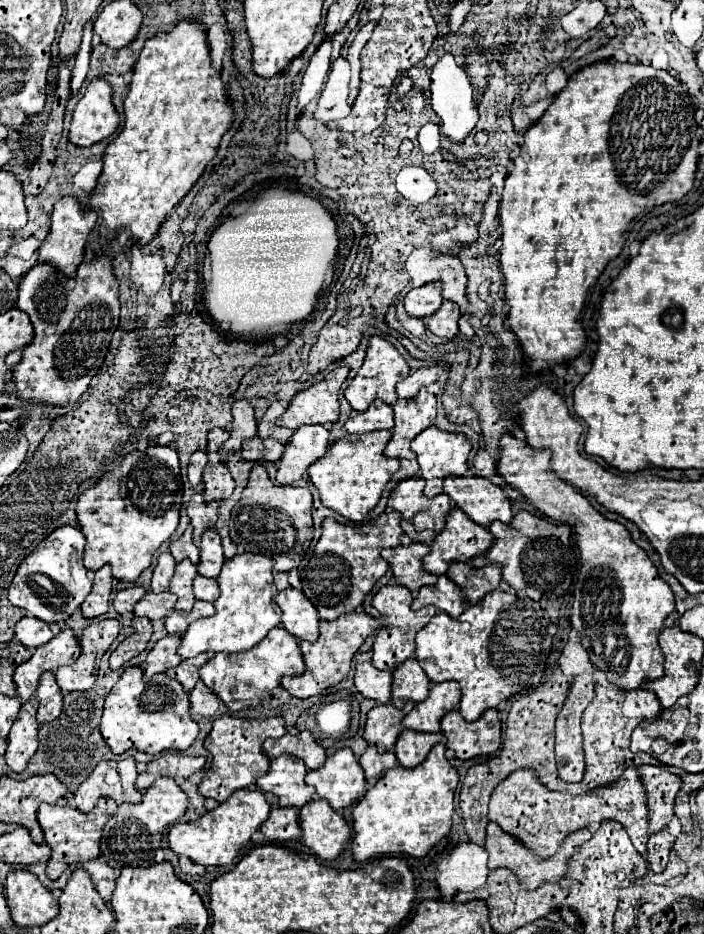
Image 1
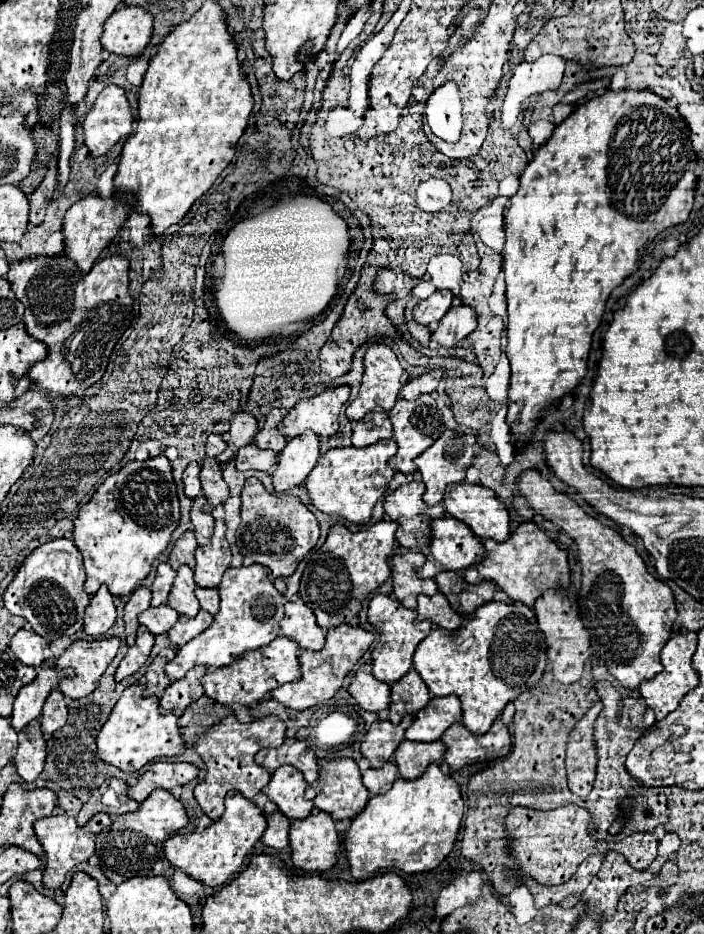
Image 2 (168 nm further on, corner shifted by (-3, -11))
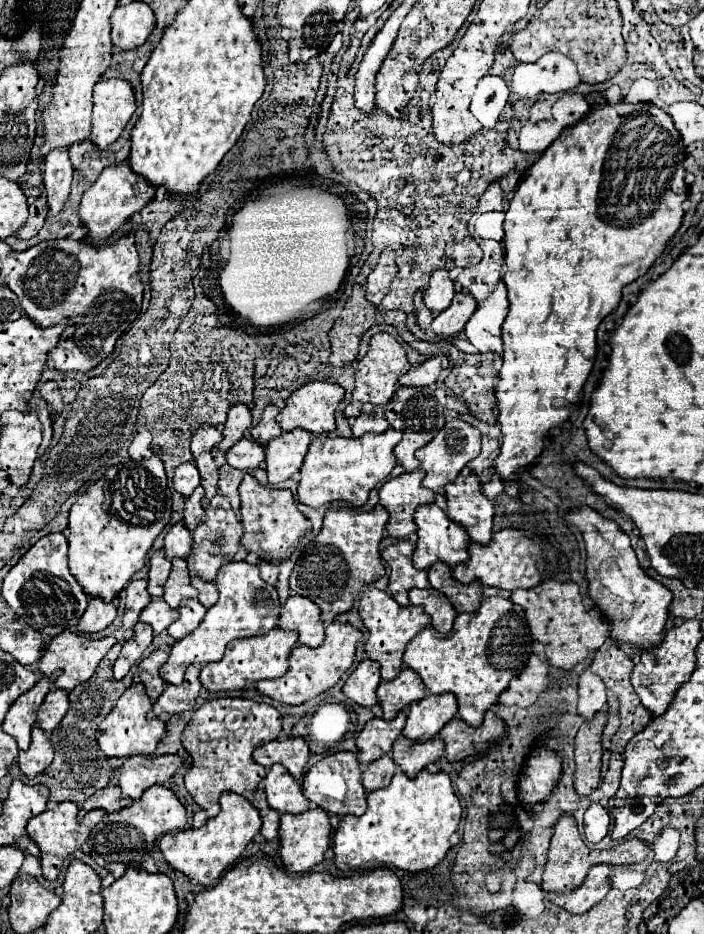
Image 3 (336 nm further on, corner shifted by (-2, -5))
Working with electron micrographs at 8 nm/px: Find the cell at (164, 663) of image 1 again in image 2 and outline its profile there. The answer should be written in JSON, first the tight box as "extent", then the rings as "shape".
{"extent":[146,647,176,697],"shape":[[[166,647],[148,665],[148,669],[146,669],[146,691],[148,691],[148,695],[158,695],[158,697],[164,695],[164,689],[170,685],[170,677],[166,675],[164,667],[168,661],[174,659],[174,655],[176,655],[176,649]]]}

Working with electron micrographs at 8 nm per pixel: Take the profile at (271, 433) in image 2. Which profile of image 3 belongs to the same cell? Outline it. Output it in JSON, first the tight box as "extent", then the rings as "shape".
{"extent":[251,405,281,445],"shape":[[[269,405],[269,407],[263,411],[261,421],[251,429],[251,437],[253,437],[259,445],[267,445],[273,437],[279,437],[279,435],[281,435],[281,427],[279,427],[277,421],[275,421],[277,413],[279,413],[279,407],[277,407],[277,405]]]}

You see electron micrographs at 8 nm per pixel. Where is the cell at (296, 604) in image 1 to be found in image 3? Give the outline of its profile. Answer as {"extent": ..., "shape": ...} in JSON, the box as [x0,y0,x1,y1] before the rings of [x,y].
{"extent":[279,595,325,647],"shape":[[[291,595],[283,605],[279,627],[285,631],[297,631],[299,643],[307,647],[319,647],[325,639],[321,609],[299,595]]]}

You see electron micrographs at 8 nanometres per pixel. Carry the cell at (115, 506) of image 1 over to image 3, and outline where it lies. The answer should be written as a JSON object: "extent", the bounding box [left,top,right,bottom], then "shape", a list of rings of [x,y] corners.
{"extent":[69,455,171,601],"shape":[[[153,455],[143,461],[129,461],[125,465],[115,465],[105,471],[105,475],[95,481],[69,513],[69,569],[77,583],[89,597],[99,597],[103,601],[113,601],[121,589],[129,583],[133,573],[145,565],[145,555],[153,545],[155,537],[163,531],[171,517],[171,493],[167,489],[167,477],[163,461]]]}

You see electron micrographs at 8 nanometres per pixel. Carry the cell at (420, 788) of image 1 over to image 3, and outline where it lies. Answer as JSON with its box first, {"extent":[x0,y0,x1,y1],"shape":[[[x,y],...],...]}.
{"extent":[333,769,461,873],"shape":[[[427,769],[417,777],[409,779],[403,773],[395,773],[389,787],[371,791],[367,795],[367,811],[361,817],[345,815],[339,821],[339,827],[333,835],[333,851],[335,851],[335,865],[341,871],[347,869],[361,869],[377,865],[395,865],[397,869],[409,873],[421,873],[433,869],[449,851],[449,837],[457,831],[461,821],[461,803],[453,793],[453,785],[449,775],[445,773],[429,773]]]}

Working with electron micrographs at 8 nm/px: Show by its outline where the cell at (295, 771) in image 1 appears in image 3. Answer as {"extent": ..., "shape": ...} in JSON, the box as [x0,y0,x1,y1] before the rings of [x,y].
{"extent":[263,765,309,813],"shape":[[[273,765],[263,779],[269,805],[279,813],[303,813],[309,809],[309,801],[301,793],[299,783],[289,775],[283,765]]]}

